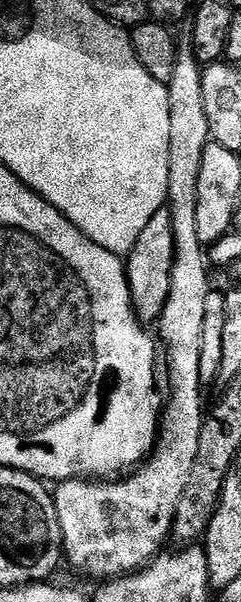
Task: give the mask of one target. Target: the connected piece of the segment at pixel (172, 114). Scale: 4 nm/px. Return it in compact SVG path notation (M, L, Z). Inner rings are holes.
M185 39L179 40L178 62L176 63L176 71L172 73L172 79L170 80L170 84L166 86L166 90L168 91L168 183L170 184L170 186L168 187L168 208L169 208L170 214L172 215L172 227L174 228L174 238L176 239L176 251L174 252L174 267L172 269L172 287L168 287L168 303L164 303L164 311L162 312L162 316L159 317L156 322L156 328L158 328L159 331L162 332L163 342L161 341L161 344L164 346L164 361L165 361L165 364L166 364L166 361L168 364L170 364L170 397L168 393L168 400L165 402L164 412L161 414L161 417L160 417L160 436L155 444L154 452L151 453L150 456L147 457L146 460L143 461L142 464L139 465L137 469L133 470L133 472L131 472L129 475L123 476L121 479L75 479L73 481L59 481L57 482L56 488L53 490L54 506L56 507L56 515L60 519L60 531L62 532L62 547L64 550L65 560L68 562L68 565L70 561L71 567L74 568L76 572L83 573L83 575L86 577L91 577L91 579L94 580L94 583L105 583L107 581L114 580L115 577L126 577L130 573L136 573L138 572L138 570L146 568L146 566L149 565L150 562L153 561L155 557L159 556L159 554L163 552L164 546L162 546L162 544L164 544L166 540L169 542L172 537L170 528L172 527L172 523L174 522L174 516L176 515L176 503L180 503L180 495L184 495L184 487L188 487L188 479L189 477L192 476L192 467L194 464L196 464L196 451L200 451L200 431L202 430L202 422L204 420L204 409L202 413L202 392L204 392L204 386L203 386L202 380L200 379L200 346L202 345L202 340L204 336L204 310L206 306L206 300L208 300L208 295L212 291L212 285L210 285L210 257L208 254L206 254L206 251L208 251L207 246L205 244L202 244L199 236L197 235L197 225L196 225L196 209L197 209L197 195L199 194L200 169L203 166L205 148L208 147L208 145L212 142L212 138L210 135L210 128L208 127L207 108L204 107L204 79L202 78L202 70L203 70L203 66L199 65L198 60L196 59L196 55L194 54L193 40L190 40L190 39L186 39L186 41Z

